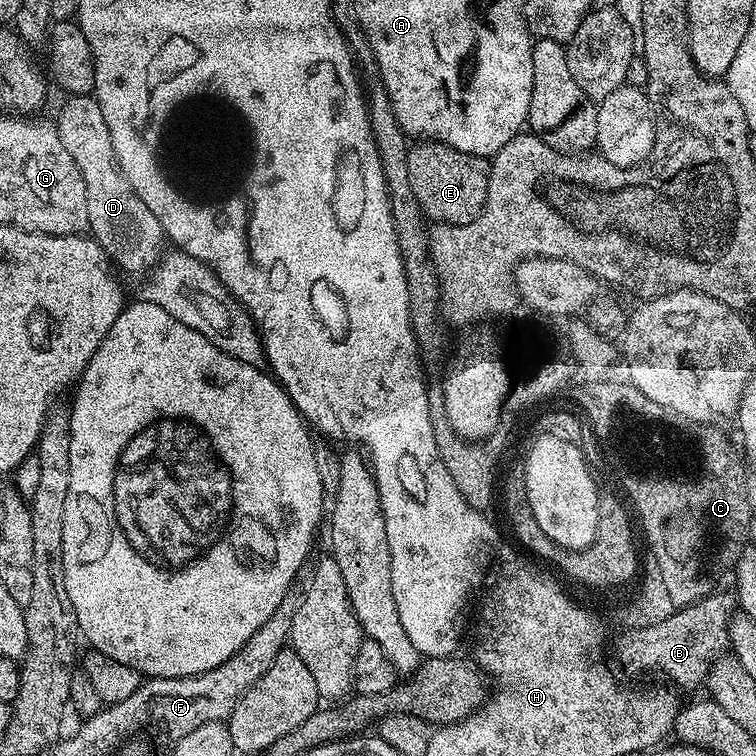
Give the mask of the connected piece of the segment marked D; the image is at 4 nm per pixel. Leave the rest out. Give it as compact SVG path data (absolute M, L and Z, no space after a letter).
M69 95L67 99L60 113L54 116L54 123L58 138L62 138L62 146L66 146L66 151L70 158L74 158L82 174L82 182L86 182L90 235L100 243L102 250L121 273L151 273L160 263L165 247L163 244L166 244L162 226L158 218L154 218L150 206L138 198L130 182L120 172L114 142L110 142L110 130L106 126L106 118L102 118L102 106L96 101L95 95Z

